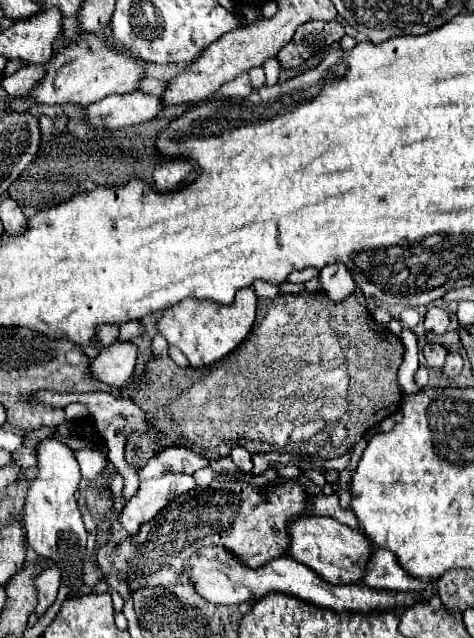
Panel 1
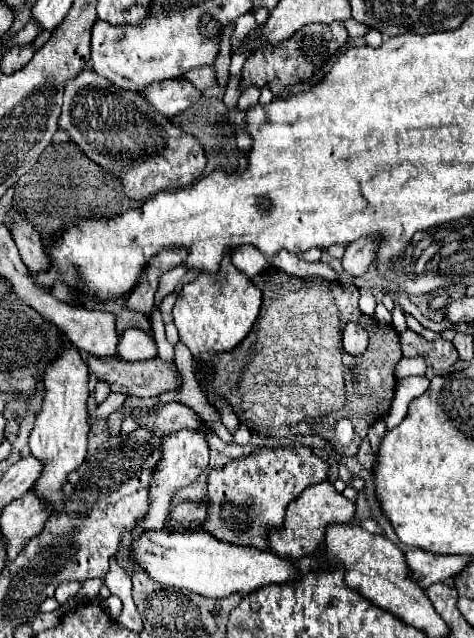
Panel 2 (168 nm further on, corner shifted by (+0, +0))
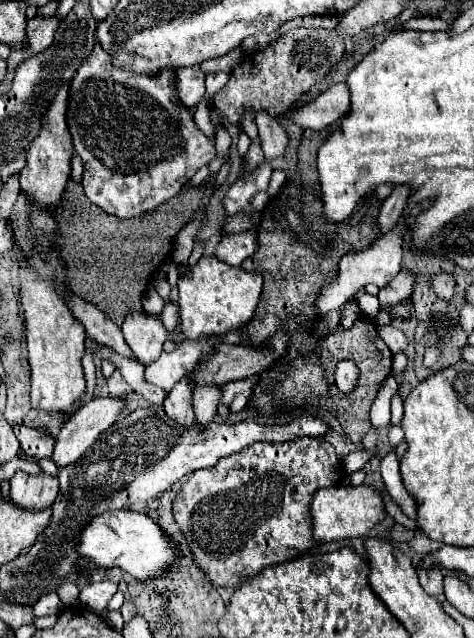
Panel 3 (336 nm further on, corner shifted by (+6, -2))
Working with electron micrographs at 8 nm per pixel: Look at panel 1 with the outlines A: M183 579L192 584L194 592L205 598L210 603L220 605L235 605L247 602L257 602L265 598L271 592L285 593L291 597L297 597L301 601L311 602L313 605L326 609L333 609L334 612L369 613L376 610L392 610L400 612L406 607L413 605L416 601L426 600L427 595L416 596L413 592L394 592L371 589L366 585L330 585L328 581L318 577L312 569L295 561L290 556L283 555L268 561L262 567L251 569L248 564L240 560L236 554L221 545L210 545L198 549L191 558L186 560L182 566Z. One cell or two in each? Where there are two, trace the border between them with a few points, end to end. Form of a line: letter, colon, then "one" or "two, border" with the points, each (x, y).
A: one

